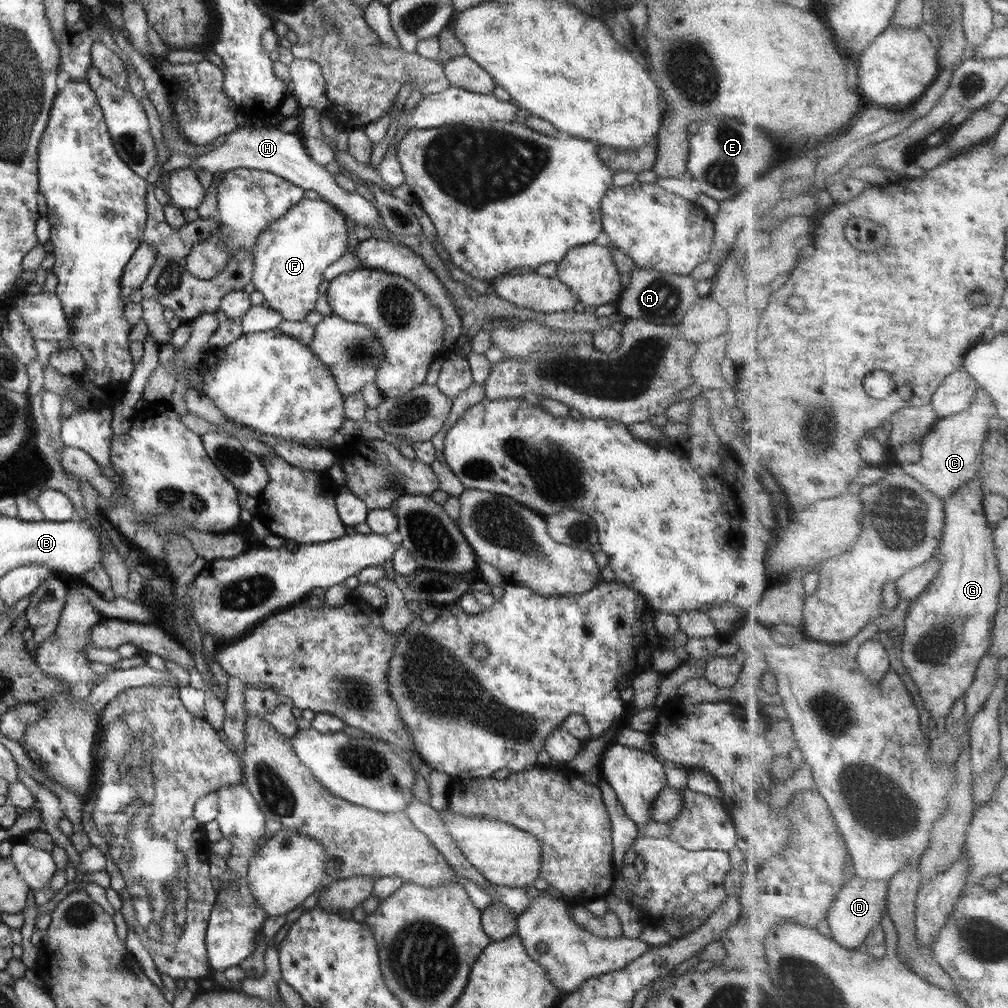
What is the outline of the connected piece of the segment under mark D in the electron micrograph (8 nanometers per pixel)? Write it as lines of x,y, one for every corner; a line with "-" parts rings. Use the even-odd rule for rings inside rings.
856,874
839,892
839,899
831,908
829,916
832,936
840,944
851,949
859,949
877,924
884,920
889,907
891,880
866,880

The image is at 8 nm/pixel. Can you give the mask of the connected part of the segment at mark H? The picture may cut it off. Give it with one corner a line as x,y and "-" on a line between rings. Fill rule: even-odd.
242,119
242,122
232,131
226,135
226,141
208,152
200,156
198,159
192,159
190,164
190,170
208,170
210,174
217,172
226,173
238,168
256,169
262,171
269,171
294,185
305,190
314,190
320,198
326,200
328,203
332,203
332,206
340,212
347,220
352,220
357,226
368,226
374,228
372,231
372,237
378,240
392,241
393,244
402,245
399,242
399,238
394,238
392,234
384,226
384,222
378,211
371,202
368,202
366,198
363,198
358,193
348,193
344,191
338,183
334,175
330,175
320,164
317,164
306,152
306,148
303,144
303,138
299,135
299,132
283,132
279,127
275,128
254,128
254,126
246,119

